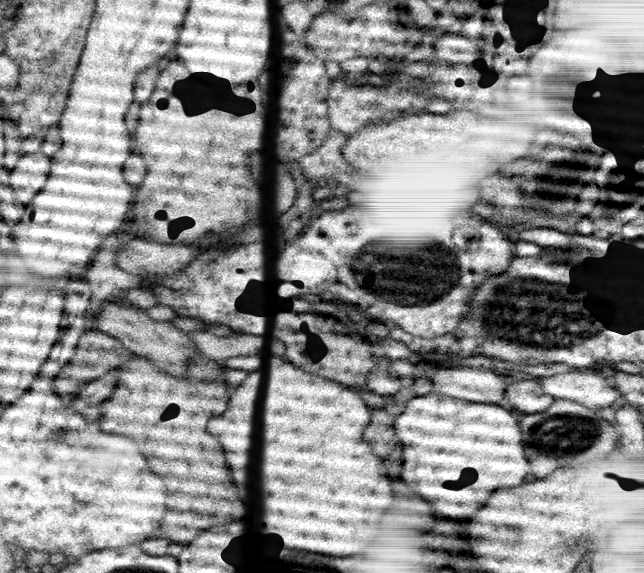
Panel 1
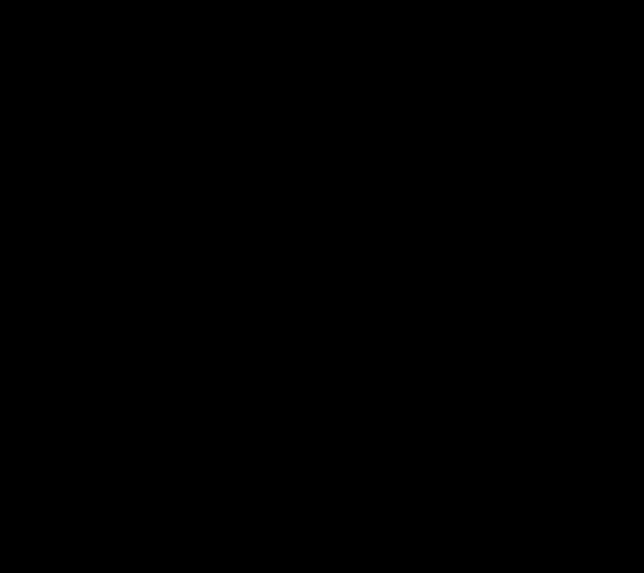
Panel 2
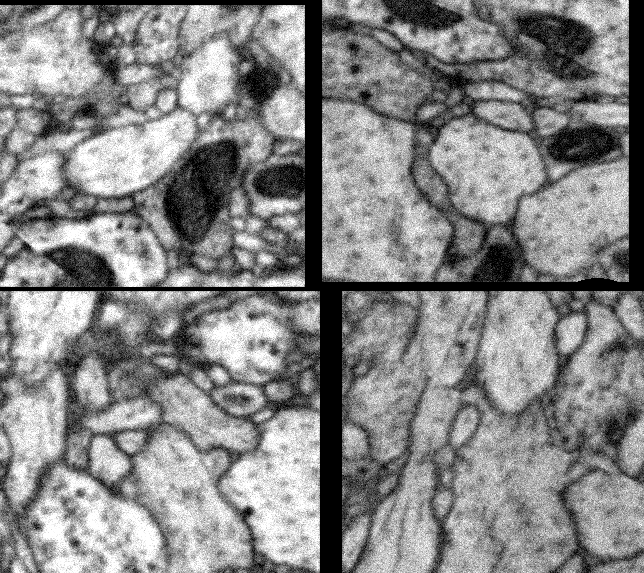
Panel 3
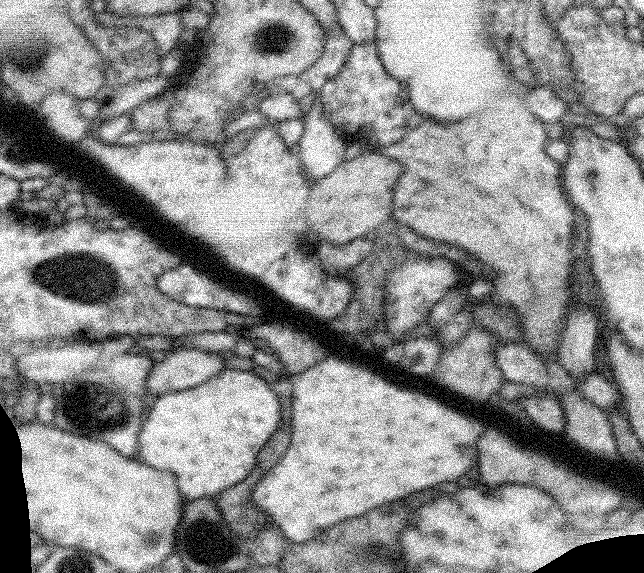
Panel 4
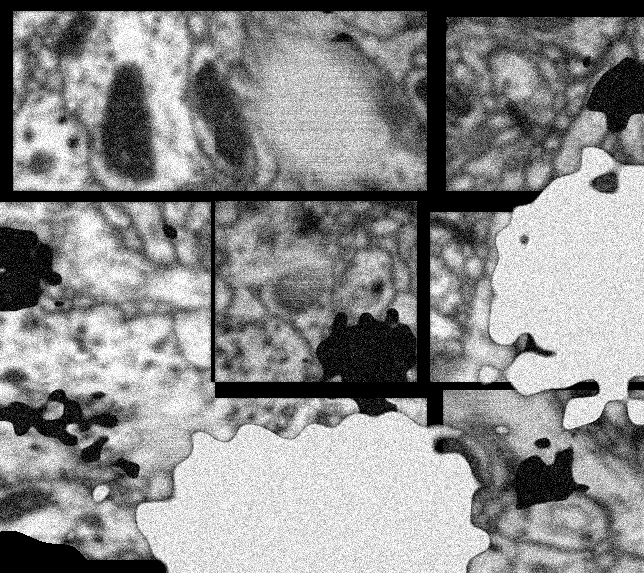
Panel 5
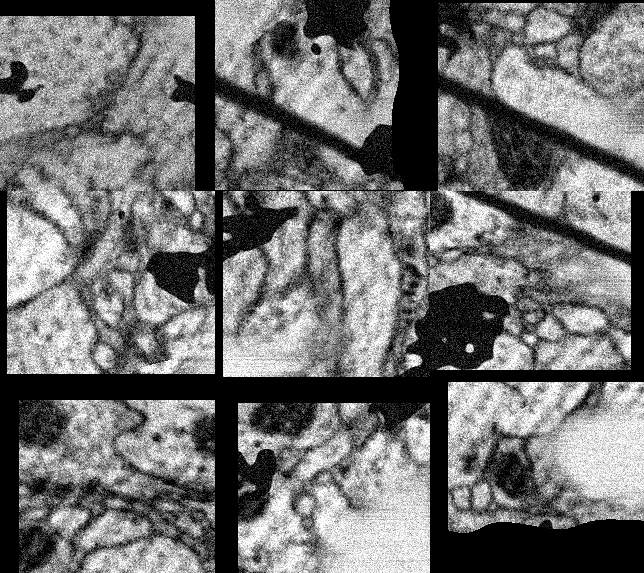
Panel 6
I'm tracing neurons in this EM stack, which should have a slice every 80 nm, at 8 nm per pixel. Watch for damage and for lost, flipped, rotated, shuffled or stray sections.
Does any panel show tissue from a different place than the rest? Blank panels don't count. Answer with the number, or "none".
5

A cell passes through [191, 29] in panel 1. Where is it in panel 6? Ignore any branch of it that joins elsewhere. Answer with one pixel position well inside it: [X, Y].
[20, 255]

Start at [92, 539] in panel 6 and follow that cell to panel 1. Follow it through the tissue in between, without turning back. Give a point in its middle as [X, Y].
[464, 382]

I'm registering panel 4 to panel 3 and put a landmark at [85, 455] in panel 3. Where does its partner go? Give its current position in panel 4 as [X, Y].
[614, 432]

